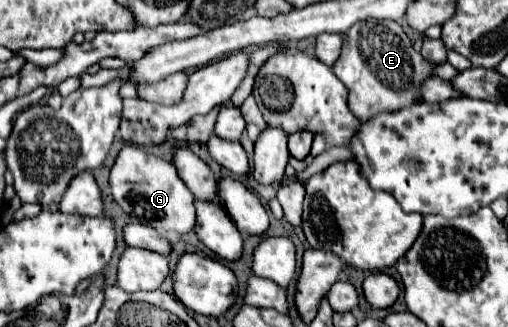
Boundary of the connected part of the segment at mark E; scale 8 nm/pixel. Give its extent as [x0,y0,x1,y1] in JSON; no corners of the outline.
[333,20,435,122]

